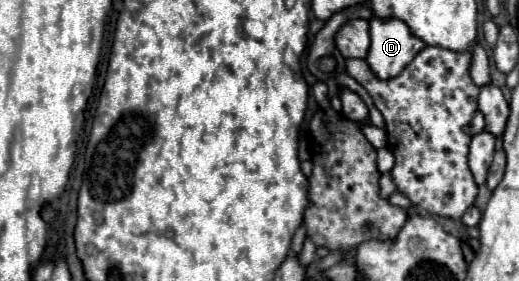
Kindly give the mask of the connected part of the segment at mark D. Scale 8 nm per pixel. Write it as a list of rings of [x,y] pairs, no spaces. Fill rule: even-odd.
[[[375,17],[371,19],[371,49],[365,61],[379,79],[391,79],[399,75],[423,47],[425,43],[409,33],[405,21],[397,21],[395,17],[381,21]]]

